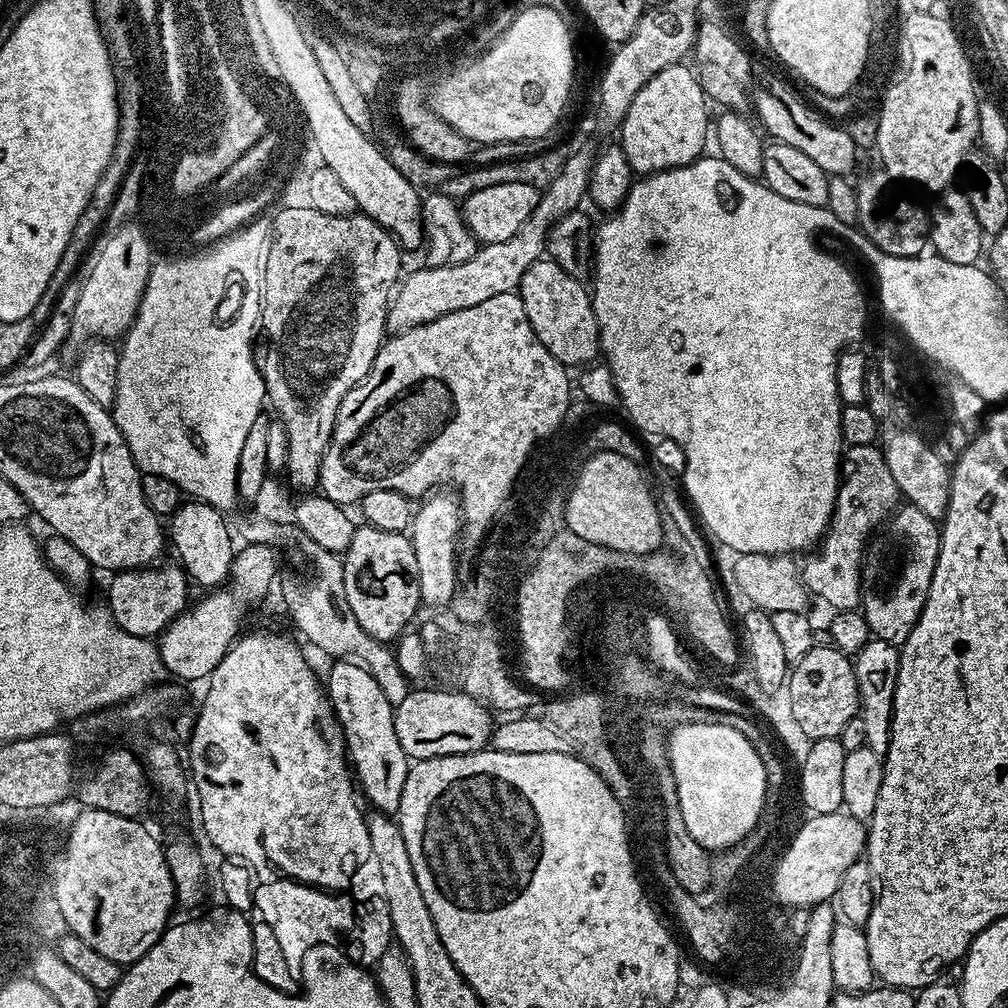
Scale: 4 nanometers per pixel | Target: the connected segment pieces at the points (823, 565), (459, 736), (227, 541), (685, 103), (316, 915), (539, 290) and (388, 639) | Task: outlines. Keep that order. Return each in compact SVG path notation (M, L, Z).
M876 444L843 449L840 489L832 521L828 523L824 539L807 557L809 560L802 564L804 585L817 601L820 599L829 604L836 612L850 612L861 607L860 569L866 545L873 533L896 511L901 500L902 495L893 474L890 474L883 451Z
M412 690L394 708L394 730L398 734L398 742L413 761L481 751L493 733L492 719L493 713L484 705L457 692Z
M184 502L170 517L170 548L180 555L179 567L188 574L193 585L201 584L204 590L215 590L229 579L232 571L232 536L228 533L225 513L199 502Z
M687 63L671 64L666 70L654 74L638 94L634 94L634 102L630 102L630 110L626 110L623 120L618 125L620 140L618 147L624 151L630 162L633 173L651 174L667 168L686 166L699 160L705 151L704 143L710 140L710 116L708 120L709 101L704 94L697 73L687 68Z
M364 852L364 860L356 860L356 868L348 872L348 892L336 892L336 896L324 892L320 904L312 904L308 892L304 892L304 884L292 884L288 876L264 876L260 864L255 864L251 871L255 880L250 909L254 968L269 985L284 986L303 964L319 954L320 948L352 947L353 961L372 966L368 964L387 950L388 943L393 943L390 910L378 887L372 852Z
M542 258L522 274L518 294L522 298L522 306L526 306L526 318L530 318L530 326L534 326L534 334L538 334L538 342L554 354L558 363L571 366L588 366L601 355L600 347L600 327L596 321L596 315L592 309L592 298L589 289L581 281L574 279L562 266L558 266L550 258Z
M362 524L356 528L350 540L350 546L342 554L342 562L346 600L354 613L354 618L362 626L362 630L376 641L387 644L399 639L405 626L422 604L418 582L417 552L413 548L411 539L405 533L382 531Z

